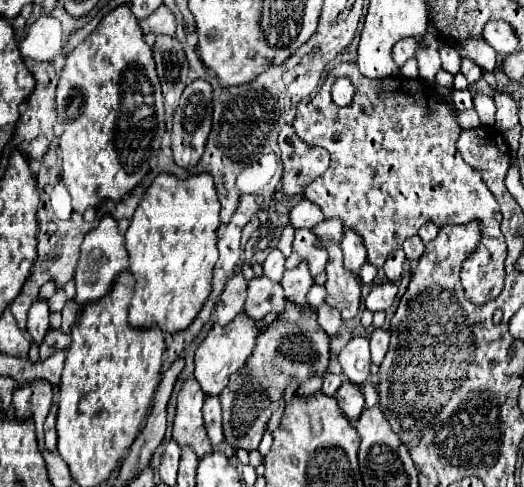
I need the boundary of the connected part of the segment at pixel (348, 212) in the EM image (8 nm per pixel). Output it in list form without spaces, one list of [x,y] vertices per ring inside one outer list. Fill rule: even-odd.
[[[349,63],[333,67],[321,89],[313,95],[313,99],[307,105],[301,103],[297,109],[293,125],[297,137],[303,143],[309,143],[311,147],[327,149],[331,155],[329,169],[305,187],[303,191],[305,199],[315,203],[327,219],[339,217],[345,229],[355,229],[367,247],[369,253],[367,261],[377,269],[383,267],[391,251],[399,249],[407,237],[417,235],[419,227],[429,221],[437,223],[439,227],[451,223],[479,221],[483,236],[476,249],[462,265],[461,283],[465,283],[465,295],[471,303],[485,305],[487,301],[493,301],[501,293],[505,280],[507,245],[499,229],[501,211],[499,203],[495,201],[487,185],[481,181],[479,171],[469,167],[461,159],[455,147],[461,127],[457,125],[451,107],[439,99],[433,87],[423,85],[417,79],[405,79],[405,77],[365,79],[361,75],[355,79],[357,93],[353,103],[347,107],[337,107],[331,99],[331,85],[341,75],[351,79]]]

